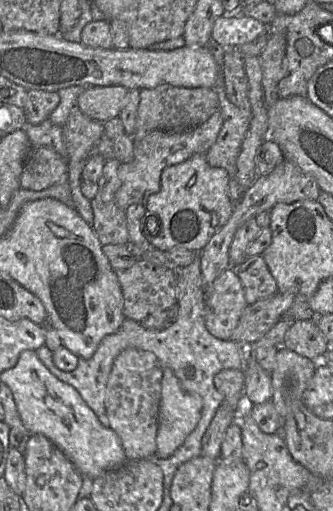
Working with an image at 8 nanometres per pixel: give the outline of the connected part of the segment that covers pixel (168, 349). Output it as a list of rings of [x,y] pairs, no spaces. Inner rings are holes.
[[[200,253],[188,266],[176,270],[178,277],[177,302],[179,314],[176,321],[162,329],[149,329],[141,322],[125,317],[120,328],[106,335],[89,359],[78,357],[77,367],[70,372],[59,369],[53,362],[53,351],[45,344],[36,350],[41,362],[59,380],[71,385],[95,413],[101,424],[109,427],[105,408],[107,381],[116,357],[126,348],[138,348],[153,352],[163,368],[170,368],[179,379],[182,387],[202,398],[201,418],[195,429],[187,436],[186,442],[195,442],[208,429],[217,410],[224,402],[224,396],[214,385],[214,376],[223,369],[242,369],[247,345],[232,340],[221,340],[213,336],[205,325],[204,285],[201,276]]]

